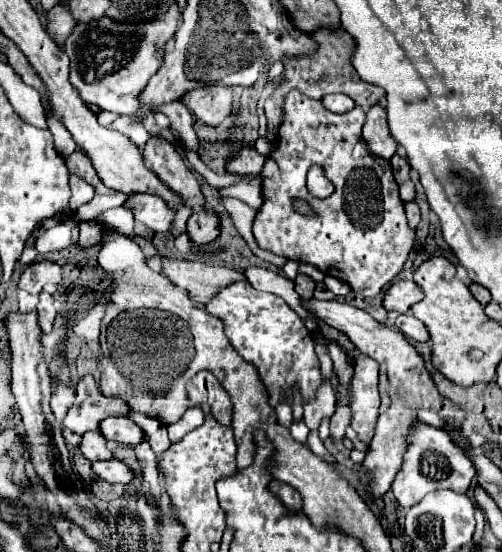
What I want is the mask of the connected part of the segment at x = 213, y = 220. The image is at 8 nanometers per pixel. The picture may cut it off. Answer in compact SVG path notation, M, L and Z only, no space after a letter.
M203 209L191 215L191 219L187 221L187 231L193 243L211 243L219 237L219 225L221 225L219 213Z

